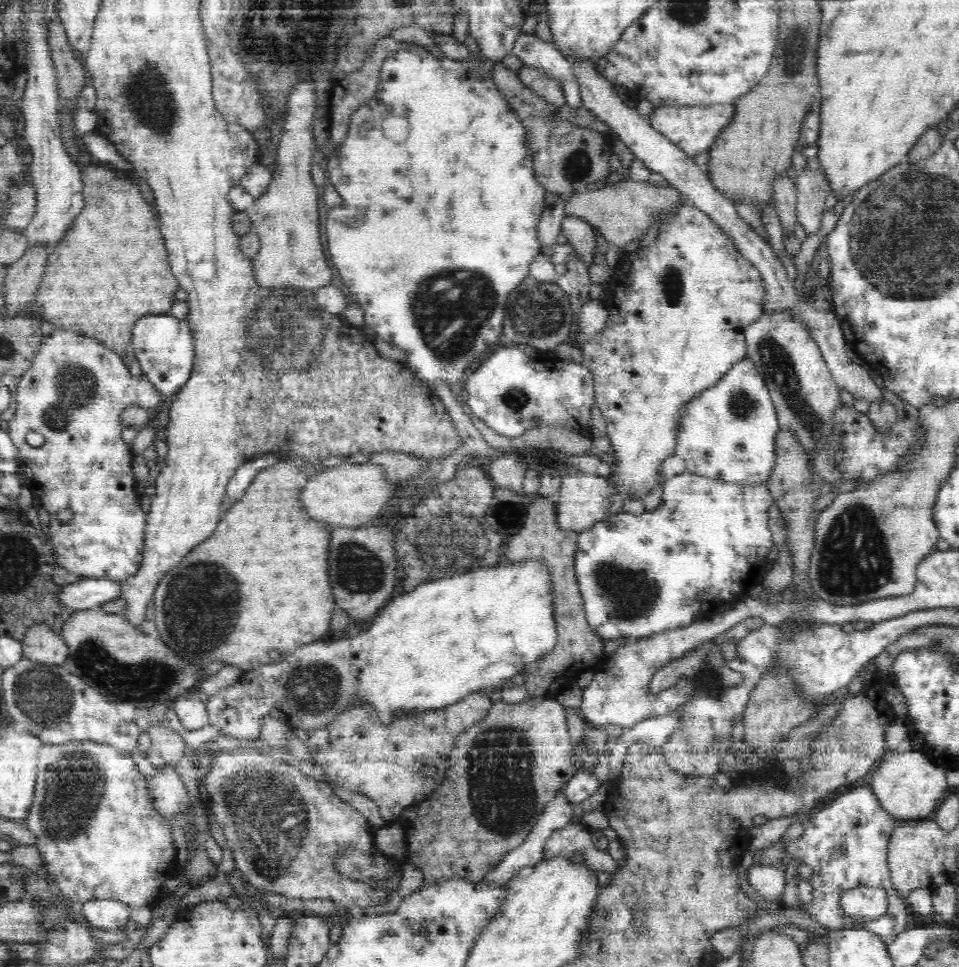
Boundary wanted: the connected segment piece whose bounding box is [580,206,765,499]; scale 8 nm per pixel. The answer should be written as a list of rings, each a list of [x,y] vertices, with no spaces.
[[[684,206],[684,208],[678,210],[676,216],[670,214],[670,218],[666,218],[662,222],[656,246],[654,248],[644,248],[642,252],[632,252],[630,256],[626,256],[624,262],[618,264],[618,268],[614,270],[614,274],[611,274],[609,279],[610,286],[605,287],[605,298],[603,299],[607,308],[610,309],[607,322],[603,329],[596,336],[592,336],[592,340],[586,342],[580,349],[583,353],[583,365],[593,375],[595,403],[598,404],[598,408],[604,416],[606,434],[613,448],[613,456],[616,458],[613,472],[609,475],[611,476],[610,481],[616,484],[618,493],[624,499],[642,499],[645,493],[650,492],[654,486],[658,486],[658,482],[662,480],[664,460],[675,455],[674,450],[676,450],[676,442],[678,442],[678,426],[680,426],[678,414],[682,412],[682,408],[690,400],[694,400],[696,394],[700,393],[702,389],[707,389],[720,381],[725,373],[729,372],[733,364],[746,357],[746,343],[742,331],[748,324],[755,323],[762,316],[765,288],[760,273],[754,268],[754,265],[750,264],[736,250],[732,239],[722,233],[722,229],[697,206]]]

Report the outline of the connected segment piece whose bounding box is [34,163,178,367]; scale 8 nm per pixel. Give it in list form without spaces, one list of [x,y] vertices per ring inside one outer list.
[[[100,163],[82,168],[81,176],[85,205],[62,238],[60,246],[56,246],[56,250],[48,256],[46,274],[34,298],[39,307],[36,316],[52,322],[56,329],[74,330],[96,339],[120,355],[125,366],[129,367],[137,360],[131,341],[136,320],[146,314],[166,314],[176,300],[174,294],[178,284],[170,272],[168,252],[164,248],[154,212],[138,185],[130,179],[117,178],[111,170],[101,167]]]

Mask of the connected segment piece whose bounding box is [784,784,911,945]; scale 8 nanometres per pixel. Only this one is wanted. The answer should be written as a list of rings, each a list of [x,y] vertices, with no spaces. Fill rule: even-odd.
[[[852,784],[843,789],[838,798],[818,810],[810,822],[803,825],[804,832],[787,846],[784,858],[798,859],[814,870],[814,898],[807,910],[808,913],[814,914],[813,919],[829,930],[862,927],[880,936],[887,945],[892,944],[898,934],[908,928],[908,914],[911,911],[906,900],[899,896],[891,883],[888,866],[888,842],[894,828],[899,824],[899,820],[882,810],[872,788],[868,788],[868,785]],[[858,886],[886,889],[886,914],[874,920],[857,920],[846,915],[840,905],[840,896],[844,890]]]

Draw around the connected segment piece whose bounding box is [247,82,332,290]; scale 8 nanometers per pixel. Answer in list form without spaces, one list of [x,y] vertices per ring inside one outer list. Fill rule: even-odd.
[[[310,82],[293,86],[283,120],[278,162],[268,188],[248,208],[250,231],[259,237],[262,248],[252,258],[255,280],[266,288],[319,289],[330,285],[332,268],[324,260],[318,222],[318,188],[310,178],[312,120],[316,110],[314,86]]]

